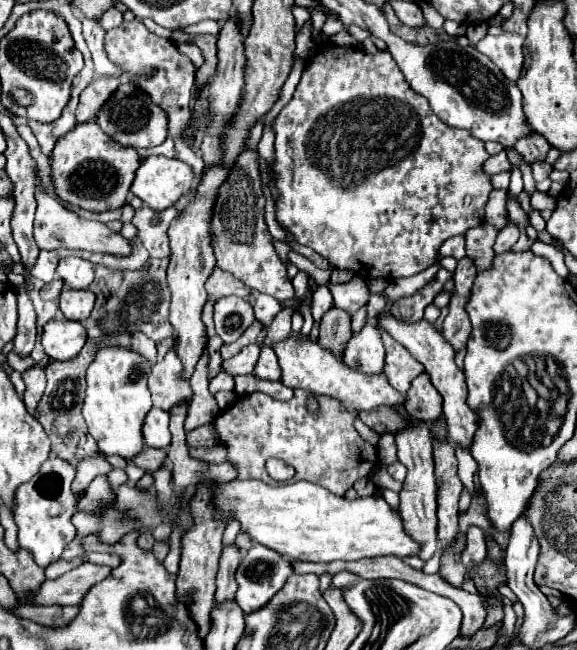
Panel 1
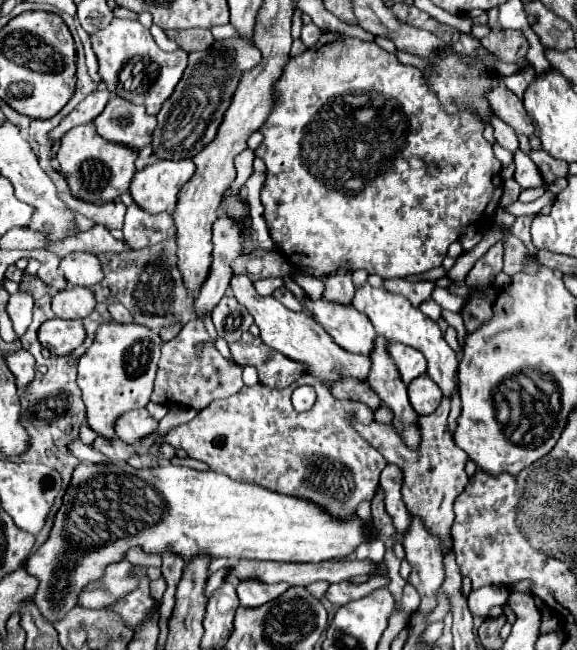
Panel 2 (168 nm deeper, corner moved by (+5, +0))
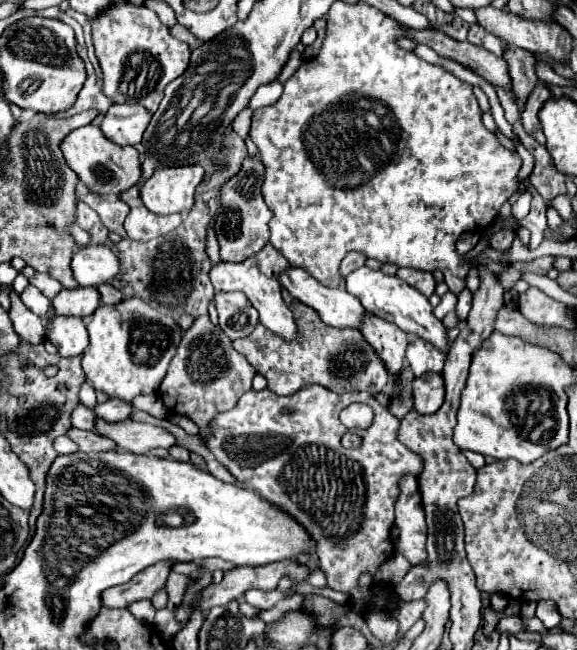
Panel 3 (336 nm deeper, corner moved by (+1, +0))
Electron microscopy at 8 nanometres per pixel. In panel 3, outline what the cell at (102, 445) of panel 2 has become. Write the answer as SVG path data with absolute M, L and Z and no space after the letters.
M71 427L69 431L67 431L67 435L79 445L79 449L81 451L85 451L85 453L91 453L91 451L111 451L111 449L117 449L117 445L109 439L109 437L103 437L103 435L99 435L99 433L95 433L95 431L81 431L81 429L75 429L75 427Z

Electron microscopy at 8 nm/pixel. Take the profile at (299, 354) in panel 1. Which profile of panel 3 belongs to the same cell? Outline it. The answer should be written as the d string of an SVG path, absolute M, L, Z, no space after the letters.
M247 259L243 263L219 263L211 269L211 283L215 287L215 291L241 291L247 295L247 299L251 301L251 305L259 311L259 323L265 325L271 333L275 333L277 337L285 339L285 341L297 341L299 339L299 329L295 325L295 319L291 315L291 309L285 305L283 297L281 297L281 285L277 283L277 279L269 279L265 277L257 265L255 259Z

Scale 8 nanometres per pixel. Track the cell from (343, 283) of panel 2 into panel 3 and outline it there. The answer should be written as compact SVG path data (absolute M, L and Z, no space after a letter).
M351 251L351 253L347 253L347 255L345 255L345 259L341 261L341 267L339 267L341 283L345 281L345 277L347 277L349 273L353 273L355 269L359 269L363 263L365 263L365 257L363 257L363 253L357 253L357 251Z

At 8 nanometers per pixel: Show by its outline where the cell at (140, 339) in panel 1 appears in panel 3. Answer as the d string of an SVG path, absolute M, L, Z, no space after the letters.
M109 283L101 285L101 287L99 287L99 293L101 293L101 301L103 301L105 305L113 305L113 303L123 301L121 291L117 291L117 289L115 289L113 285L109 285Z

